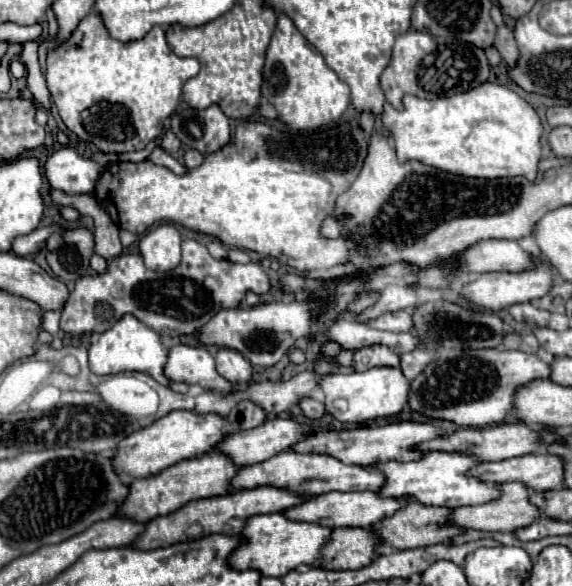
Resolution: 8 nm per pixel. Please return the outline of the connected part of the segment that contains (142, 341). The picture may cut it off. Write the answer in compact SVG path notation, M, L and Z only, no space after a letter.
M123 315L109 331L99 335L99 341L89 347L89 369L95 375L109 375L121 371L141 371L151 375L159 383L167 383L163 377L163 365L167 361L167 349L161 345L159 335L143 325L135 315Z

